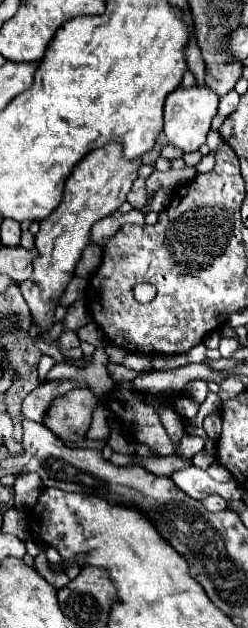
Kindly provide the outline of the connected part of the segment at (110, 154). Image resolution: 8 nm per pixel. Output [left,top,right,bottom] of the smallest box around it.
[20,143,140,337]

